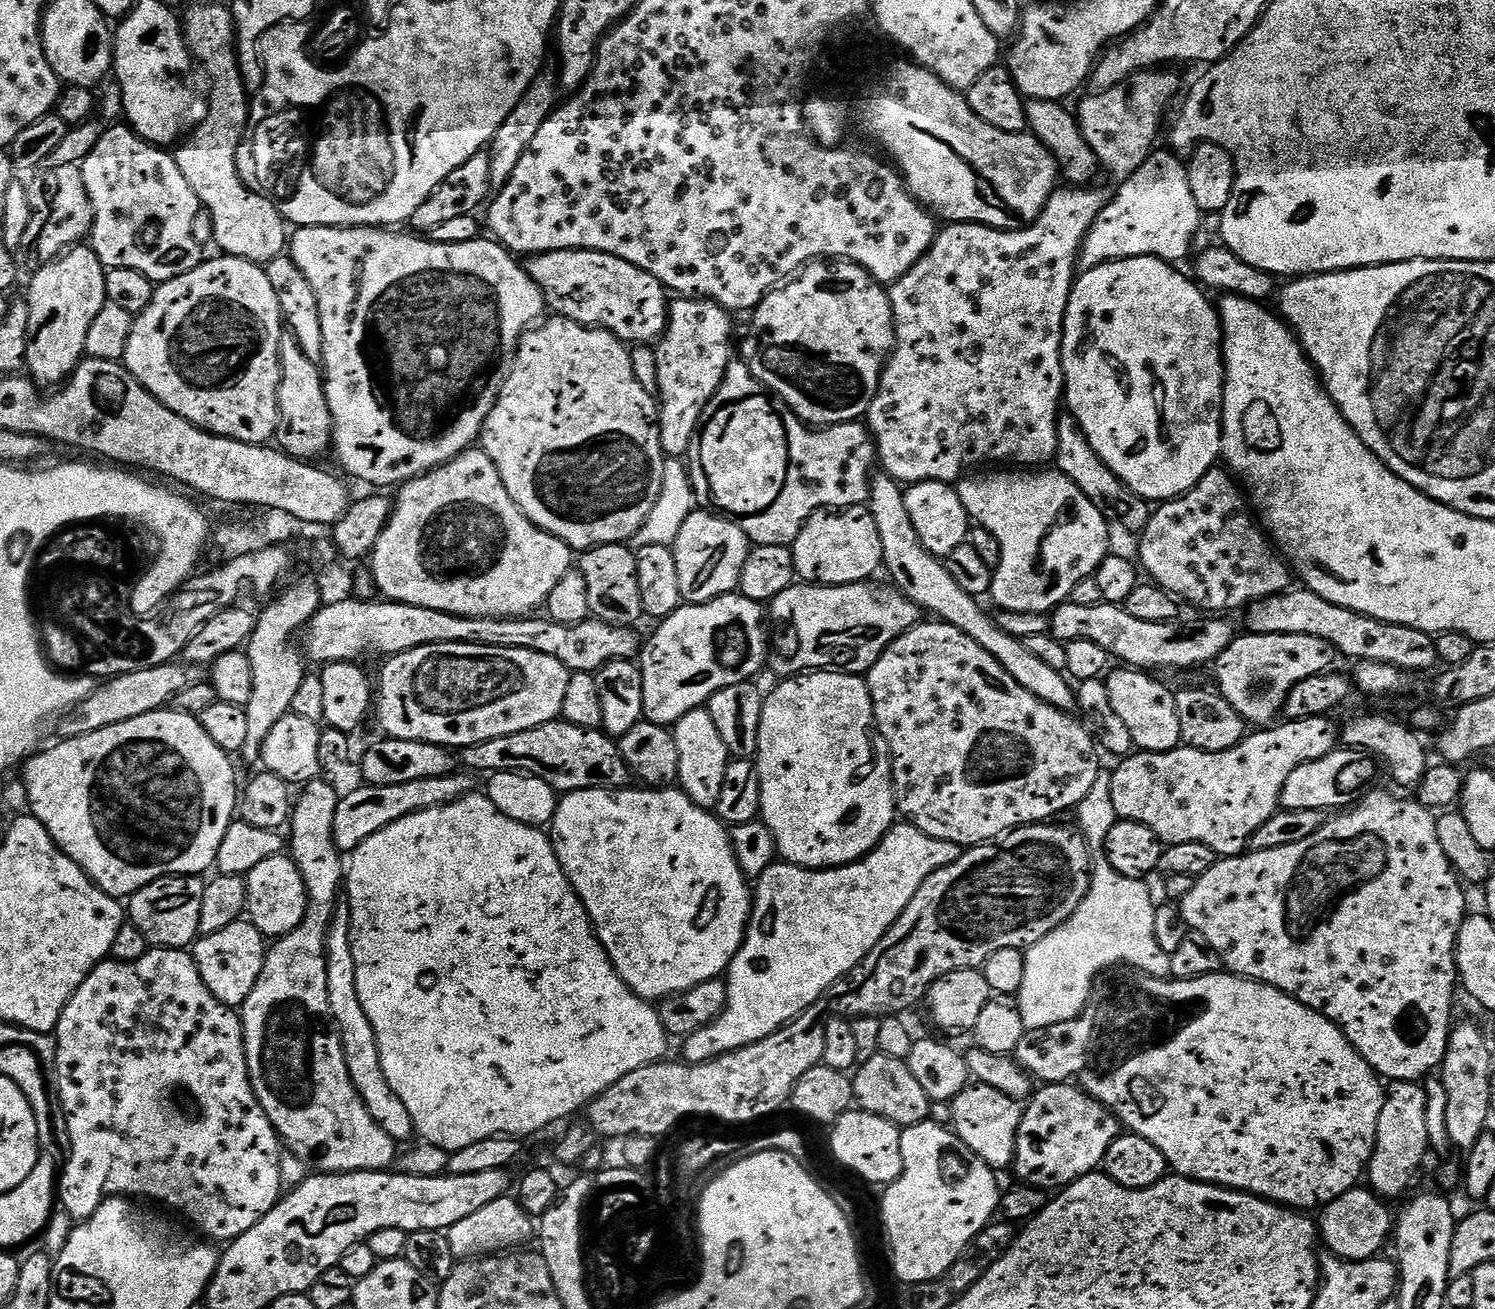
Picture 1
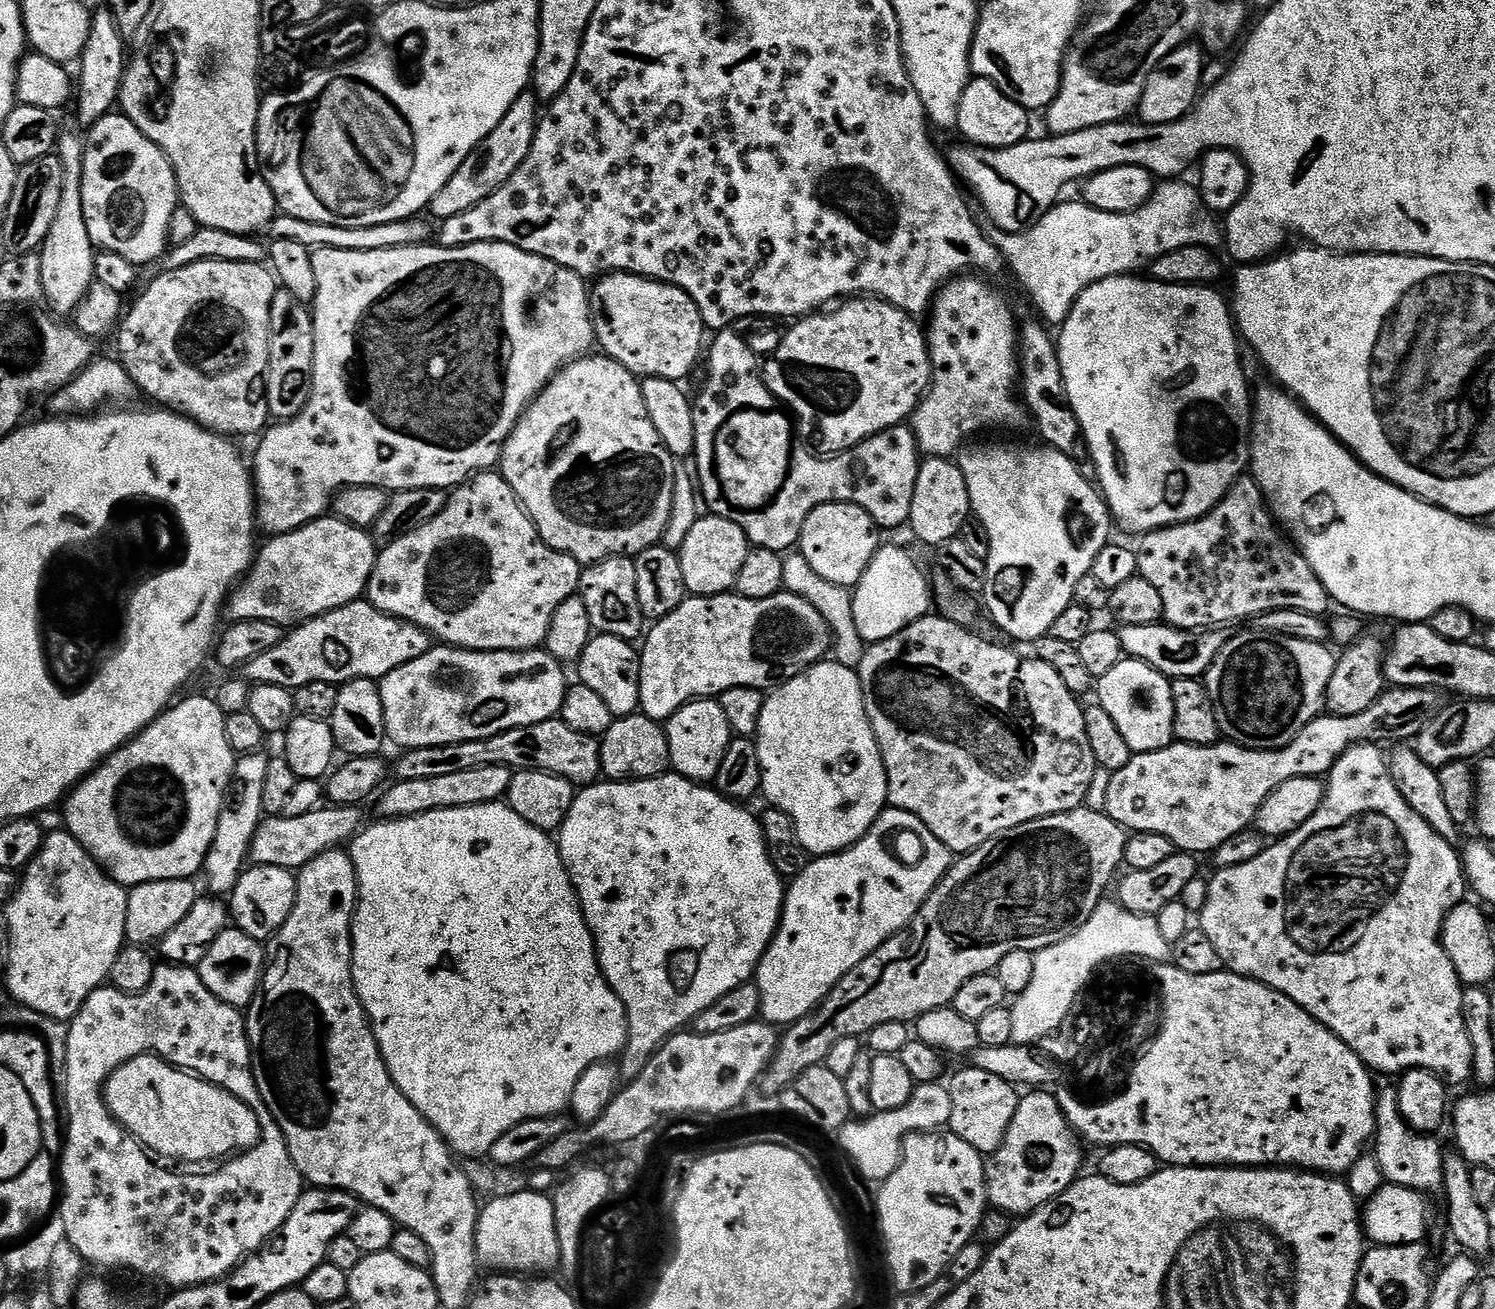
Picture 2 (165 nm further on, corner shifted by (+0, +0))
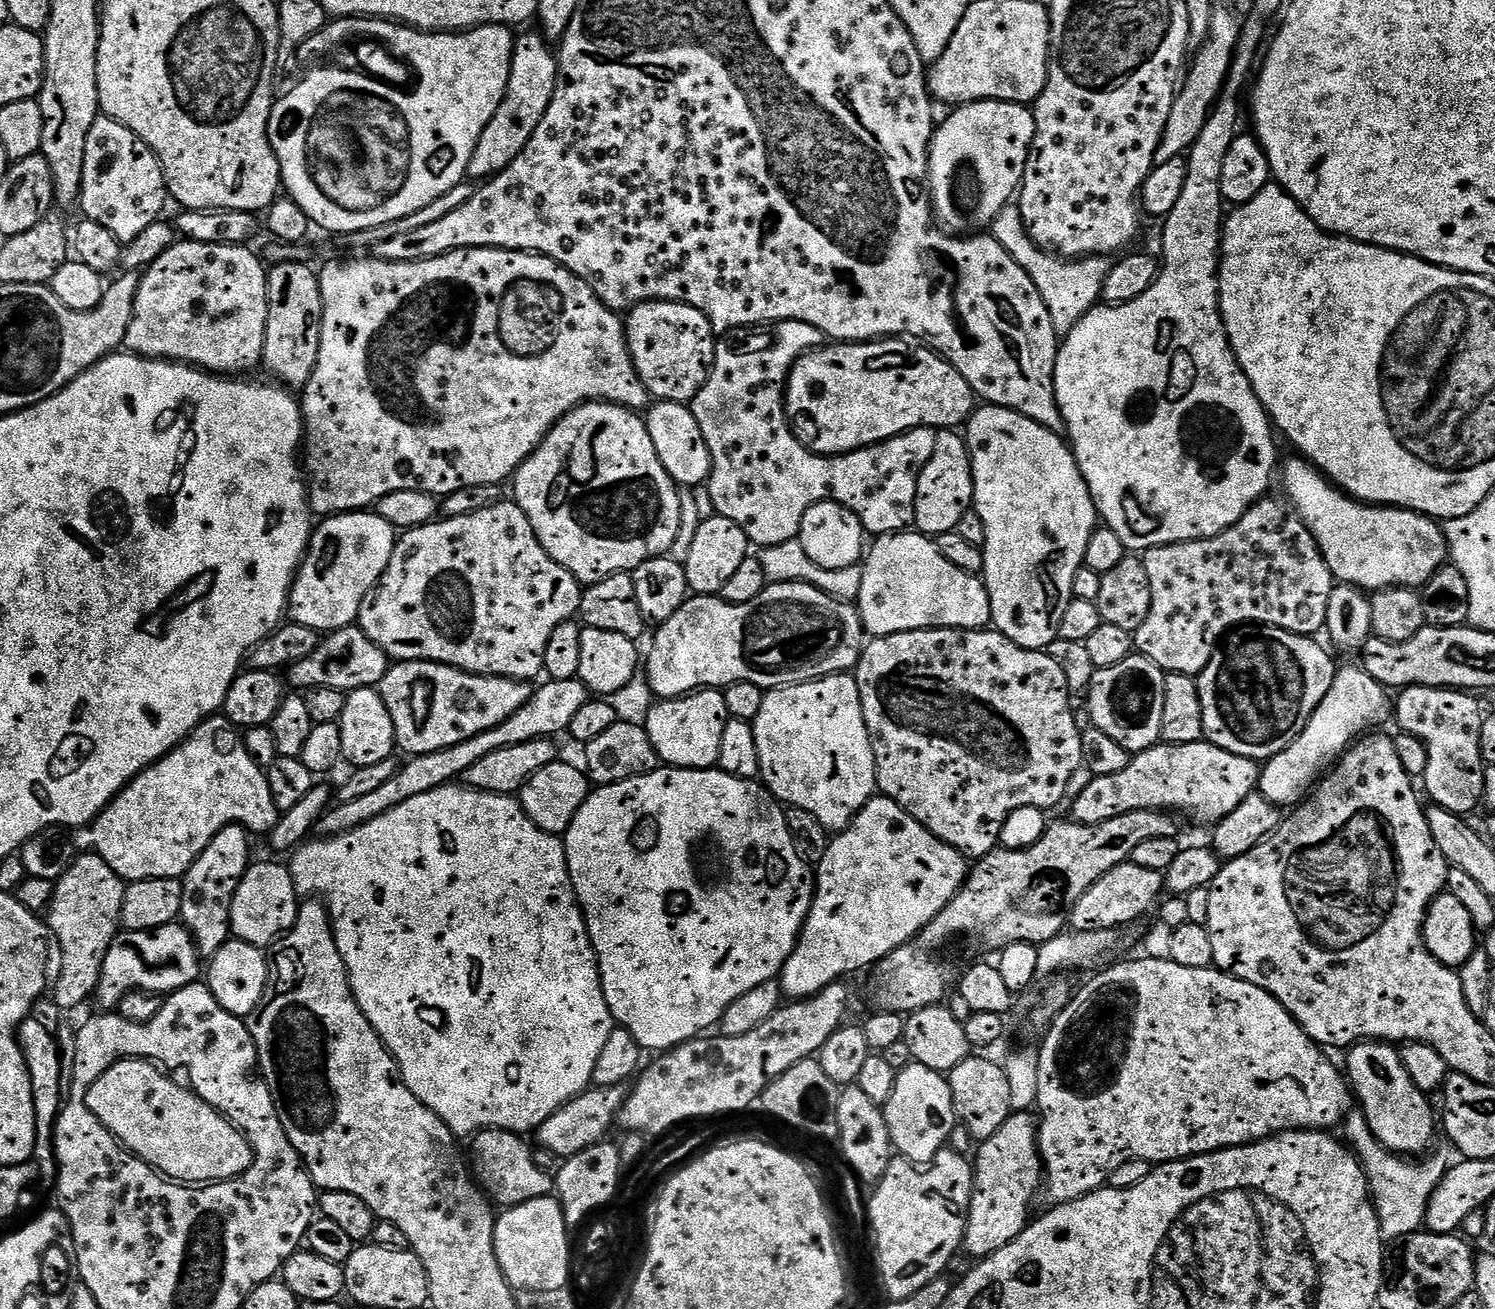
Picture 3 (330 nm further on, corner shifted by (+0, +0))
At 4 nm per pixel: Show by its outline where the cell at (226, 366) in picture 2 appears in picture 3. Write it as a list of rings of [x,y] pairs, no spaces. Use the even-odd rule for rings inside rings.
[[[181,239],[170,250],[166,250],[166,254],[162,254],[162,258],[158,258],[158,262],[154,262],[141,275],[140,289],[134,302],[134,314],[130,318],[130,330],[126,330],[124,348],[134,356],[147,356],[150,360],[175,360],[181,364],[191,364],[194,368],[202,368],[205,372],[227,374],[232,378],[248,374],[244,372],[250,371],[251,368],[259,369],[264,359],[264,339],[268,321],[268,274],[265,261],[260,261],[250,249],[251,247],[242,244],[218,246]]]

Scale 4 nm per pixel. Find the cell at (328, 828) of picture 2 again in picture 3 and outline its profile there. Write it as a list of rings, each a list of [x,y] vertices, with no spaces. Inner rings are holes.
[[[580,679],[574,680],[548,680],[541,688],[537,687],[532,696],[506,722],[494,726],[490,730],[482,730],[482,734],[474,734],[474,738],[466,738],[466,742],[458,742],[449,748],[443,748],[437,752],[431,752],[425,756],[413,756],[405,759],[405,764],[401,763],[397,767],[394,778],[390,782],[378,786],[371,794],[365,794],[362,798],[357,798],[354,802],[345,804],[337,803],[329,807],[328,811],[320,818],[319,831],[325,837],[340,836],[343,832],[354,830],[382,814],[386,810],[394,810],[394,806],[402,806],[402,802],[410,802],[410,798],[418,798],[418,794],[426,794],[430,790],[438,790],[446,784],[453,783],[457,778],[463,777],[474,762],[479,762],[481,758],[486,758],[486,754],[494,754],[494,750],[502,750],[506,746],[519,746],[521,742],[534,742],[535,740],[547,740],[559,737],[567,733],[570,722],[574,722],[578,710],[586,706],[590,698],[588,687]]]

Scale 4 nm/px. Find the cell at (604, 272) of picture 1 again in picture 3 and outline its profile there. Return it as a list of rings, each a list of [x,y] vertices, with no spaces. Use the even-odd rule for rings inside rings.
[[[646,300],[642,304],[634,305],[627,313],[624,333],[628,336],[628,349],[636,373],[638,378],[642,378],[649,397],[691,405],[698,390],[706,386],[708,375],[712,373],[716,361],[718,336],[712,331],[712,323],[708,321],[706,314],[702,314],[702,310],[689,304],[679,304],[669,300]]]

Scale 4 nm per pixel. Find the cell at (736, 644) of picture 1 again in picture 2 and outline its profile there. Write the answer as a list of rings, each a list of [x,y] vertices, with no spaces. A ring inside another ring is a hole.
[[[781,590],[781,592],[774,594],[770,598],[758,598],[757,600],[751,600],[739,594],[725,594],[722,596],[689,595],[670,615],[655,621],[647,629],[646,635],[642,640],[643,644],[644,648],[642,647],[642,651],[640,652],[639,711],[643,715],[649,716],[651,720],[666,722],[682,705],[689,704],[692,700],[716,698],[719,697],[721,692],[730,690],[734,686],[750,686],[751,688],[759,688],[761,690],[771,690],[786,683],[788,680],[792,680],[795,676],[802,674],[805,670],[811,668],[813,664],[820,663],[821,660],[829,655],[830,633],[828,624],[822,618],[822,614],[818,614],[818,610],[814,610],[814,606],[810,606],[810,602],[806,602],[806,598],[798,598],[798,594],[794,594],[793,592]]]

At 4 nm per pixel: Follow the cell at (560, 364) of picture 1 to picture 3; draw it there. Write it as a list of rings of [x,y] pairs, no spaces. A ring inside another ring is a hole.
[[[589,402],[564,415],[522,462],[511,481],[514,503],[530,518],[538,542],[582,586],[619,572],[632,573],[642,562],[669,555],[680,529],[680,488],[658,462],[643,415],[621,404]]]

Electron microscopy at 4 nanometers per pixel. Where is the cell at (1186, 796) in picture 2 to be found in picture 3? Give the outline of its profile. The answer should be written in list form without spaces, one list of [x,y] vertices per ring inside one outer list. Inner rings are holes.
[[[1155,744],[1131,757],[1126,770],[1119,774],[1092,776],[1089,784],[1076,796],[1071,819],[1077,824],[1101,824],[1110,818],[1130,814],[1134,810],[1185,812],[1200,824],[1215,826],[1226,818],[1260,786],[1262,768],[1257,761],[1230,754],[1217,744]]]

